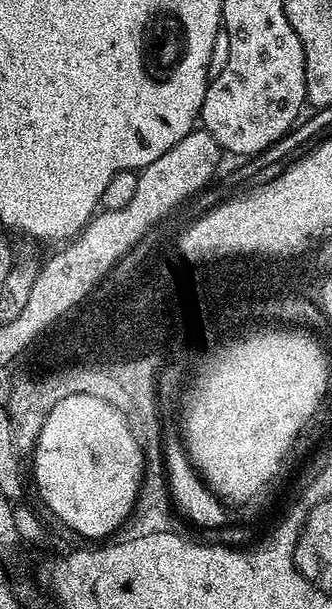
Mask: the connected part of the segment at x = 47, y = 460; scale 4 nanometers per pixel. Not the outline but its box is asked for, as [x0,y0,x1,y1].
[32,394,144,539]

